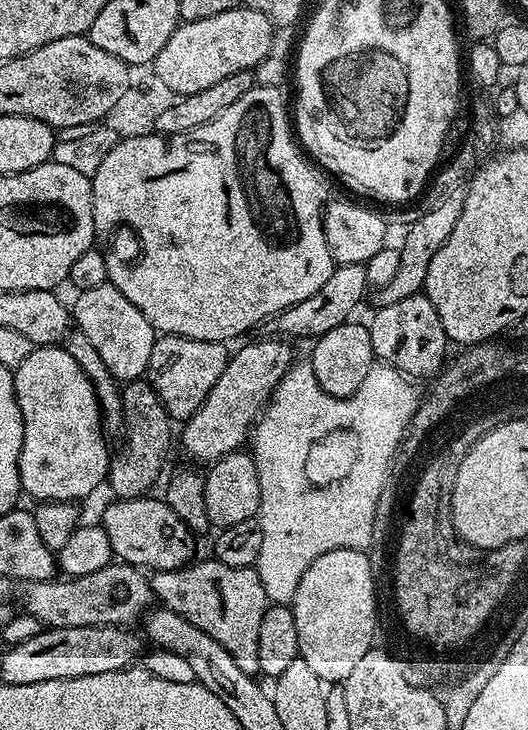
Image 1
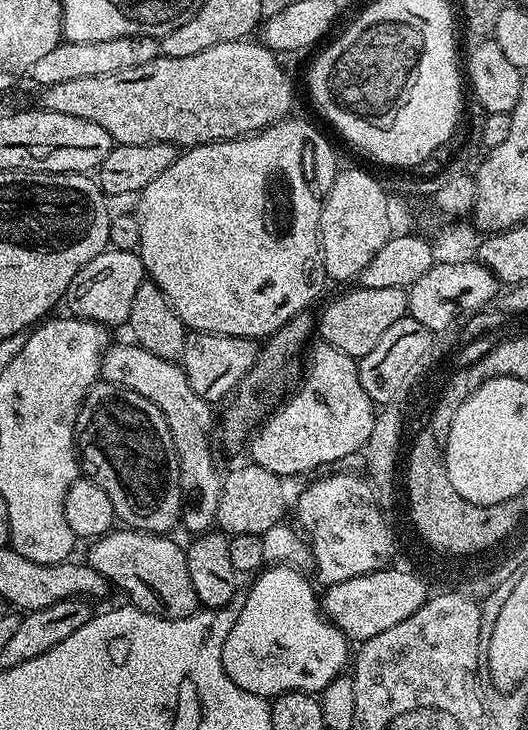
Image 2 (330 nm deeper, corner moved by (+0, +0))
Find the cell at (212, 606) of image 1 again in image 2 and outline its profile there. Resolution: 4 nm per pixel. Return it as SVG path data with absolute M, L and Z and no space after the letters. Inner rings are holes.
M127 526L95 537L88 548L86 563L108 579L109 585L121 588L128 596L136 596L135 607L147 609L148 596L160 603L159 611L168 620L191 616L197 611L198 601L190 570L186 566L187 551L179 548L167 535L138 532Z

